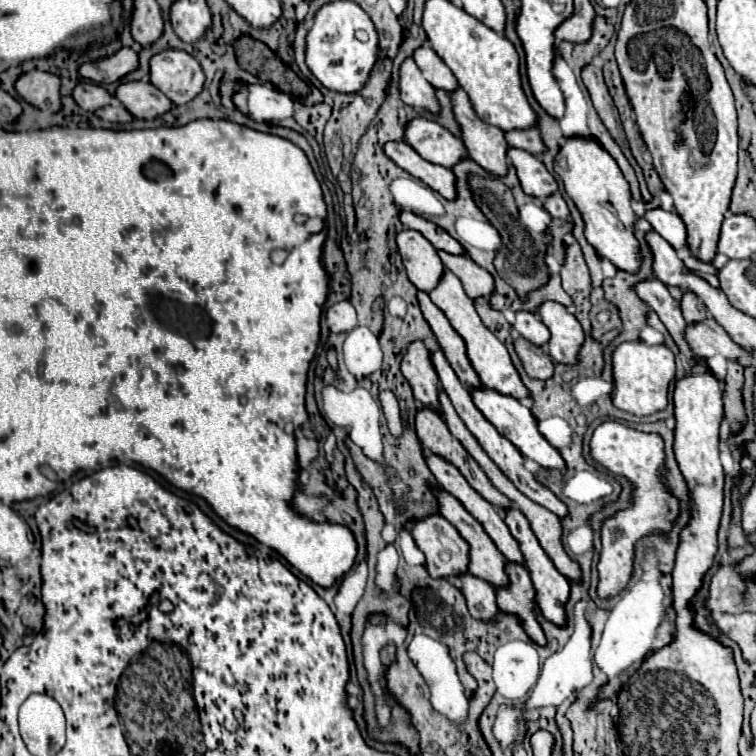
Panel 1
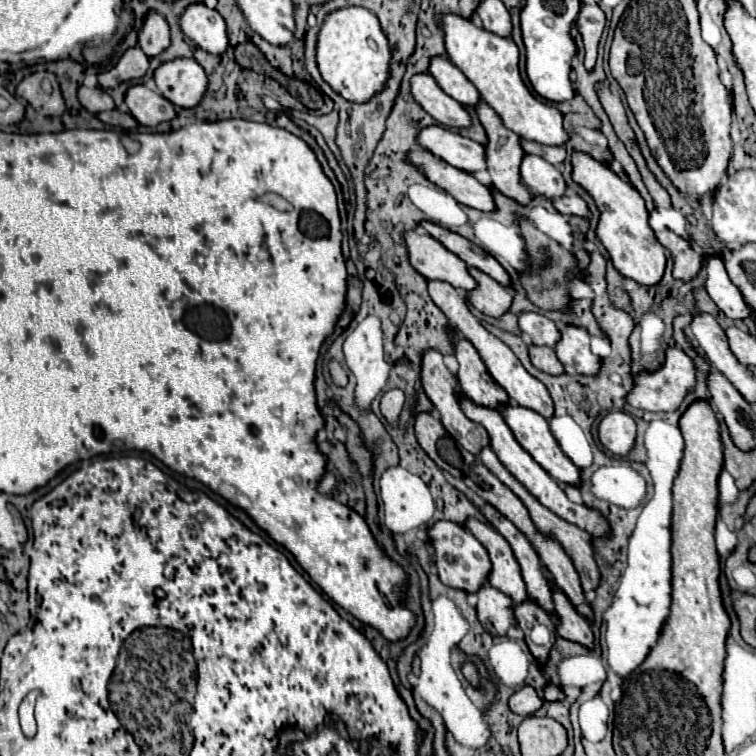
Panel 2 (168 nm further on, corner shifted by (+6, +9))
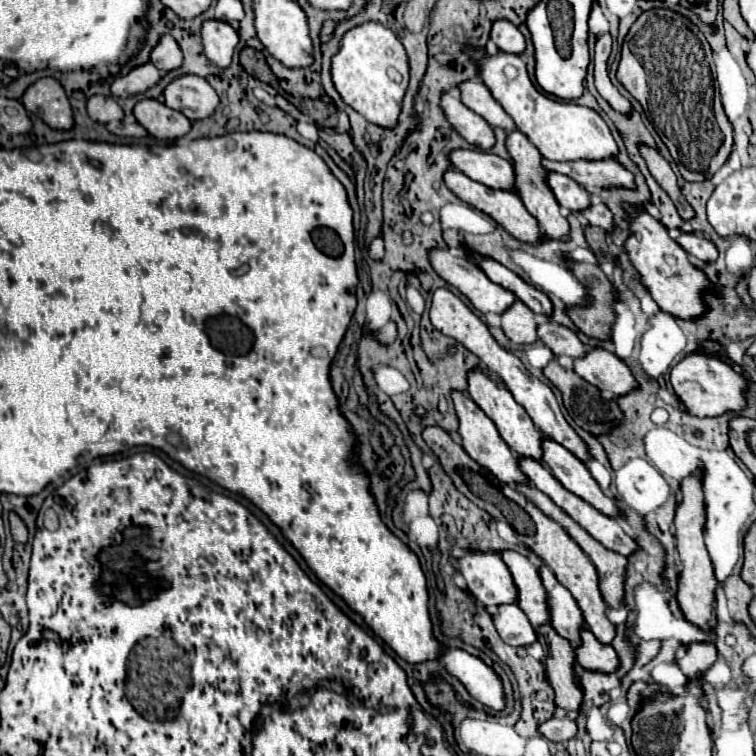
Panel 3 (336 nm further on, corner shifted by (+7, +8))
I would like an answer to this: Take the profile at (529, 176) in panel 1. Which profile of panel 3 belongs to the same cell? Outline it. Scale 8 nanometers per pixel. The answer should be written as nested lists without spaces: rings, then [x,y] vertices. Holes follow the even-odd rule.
[[[549,173],[547,183],[553,189],[561,207],[577,213],[577,211],[585,211],[591,205],[589,193],[571,177],[565,177],[561,173]]]

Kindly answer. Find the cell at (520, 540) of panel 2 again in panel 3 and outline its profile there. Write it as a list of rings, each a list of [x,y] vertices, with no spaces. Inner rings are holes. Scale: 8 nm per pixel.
[[[539,563],[539,573],[543,579],[545,589],[549,591],[549,613],[551,613],[551,625],[553,629],[571,641],[573,647],[581,645],[581,629],[585,629],[585,617],[573,599],[573,595],[555,579],[553,571],[545,565]]]

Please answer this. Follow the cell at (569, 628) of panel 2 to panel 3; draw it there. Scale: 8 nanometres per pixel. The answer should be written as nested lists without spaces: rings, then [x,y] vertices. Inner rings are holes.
[[[581,631],[583,645],[575,649],[577,663],[587,671],[597,673],[615,673],[619,669],[619,657],[611,645],[599,643],[591,631]]]

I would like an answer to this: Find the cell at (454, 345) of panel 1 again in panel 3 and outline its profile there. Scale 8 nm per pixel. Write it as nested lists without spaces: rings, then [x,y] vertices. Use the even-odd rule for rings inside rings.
[[[475,369],[469,373],[469,395],[471,399],[479,405],[479,409],[497,425],[499,435],[503,437],[503,441],[509,445],[509,449],[513,449],[513,453],[517,453],[519,457],[527,457],[533,459],[537,463],[543,465],[543,457],[541,457],[541,443],[543,443],[543,433],[533,425],[533,421],[529,419],[529,415],[525,413],[525,409],[513,399],[513,395],[507,389],[499,389],[485,371]]]

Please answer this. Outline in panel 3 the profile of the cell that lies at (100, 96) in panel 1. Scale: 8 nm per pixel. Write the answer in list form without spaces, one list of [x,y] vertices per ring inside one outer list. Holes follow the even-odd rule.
[[[93,95],[89,101],[87,101],[87,111],[89,111],[89,117],[97,123],[103,123],[107,125],[109,121],[119,121],[123,119],[123,109],[119,107],[119,103],[113,99],[113,97],[103,97],[103,95]]]

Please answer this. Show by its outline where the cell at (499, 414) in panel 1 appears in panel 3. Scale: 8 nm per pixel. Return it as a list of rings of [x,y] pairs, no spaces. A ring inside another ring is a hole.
[[[545,439],[543,441],[543,459],[545,465],[551,469],[551,473],[577,497],[585,499],[589,505],[593,505],[597,511],[601,511],[607,517],[621,517],[621,509],[617,507],[613,497],[607,497],[599,483],[591,477],[589,469],[585,467],[583,461],[573,457],[565,447],[559,443]]]

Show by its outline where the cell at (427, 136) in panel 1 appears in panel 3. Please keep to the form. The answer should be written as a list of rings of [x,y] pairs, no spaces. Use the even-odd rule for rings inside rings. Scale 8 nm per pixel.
[[[457,149],[451,153],[453,167],[463,171],[469,179],[483,183],[491,189],[513,191],[515,189],[515,171],[509,161],[481,151],[481,149]]]

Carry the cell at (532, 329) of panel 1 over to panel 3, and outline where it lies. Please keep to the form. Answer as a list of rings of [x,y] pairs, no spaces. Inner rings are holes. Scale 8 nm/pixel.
[[[543,321],[543,323],[539,323],[537,333],[539,333],[539,339],[557,357],[567,355],[571,359],[577,359],[577,357],[585,357],[585,353],[587,353],[585,345],[579,341],[579,337],[571,329],[563,327],[563,325],[555,323],[555,321]]]

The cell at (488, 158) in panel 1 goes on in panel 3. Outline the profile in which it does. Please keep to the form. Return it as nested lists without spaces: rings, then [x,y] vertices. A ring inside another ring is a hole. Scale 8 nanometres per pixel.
[[[513,131],[507,135],[507,149],[511,153],[511,157],[515,159],[515,191],[521,197],[521,201],[525,203],[525,207],[529,209],[529,213],[539,221],[541,229],[545,231],[547,237],[551,239],[559,239],[559,241],[569,241],[569,221],[563,217],[563,213],[559,211],[559,203],[553,197],[553,191],[547,185],[547,175],[549,169],[545,169],[541,165],[543,155],[539,153],[539,149],[521,133],[521,131]]]

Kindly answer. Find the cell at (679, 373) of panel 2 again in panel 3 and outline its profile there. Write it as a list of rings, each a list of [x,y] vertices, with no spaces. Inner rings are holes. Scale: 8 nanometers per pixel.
[[[693,353],[685,357],[679,365],[671,371],[671,385],[675,393],[679,395],[681,403],[685,405],[687,413],[699,415],[699,417],[719,417],[725,413],[739,415],[747,407],[747,389],[749,381],[737,373],[729,363],[715,355],[707,353]]]

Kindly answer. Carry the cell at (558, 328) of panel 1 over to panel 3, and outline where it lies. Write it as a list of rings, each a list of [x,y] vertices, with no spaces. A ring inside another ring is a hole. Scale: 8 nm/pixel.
[[[601,347],[589,349],[587,357],[573,361],[573,367],[579,377],[600,389],[607,401],[623,397],[639,387],[631,369],[617,355]]]

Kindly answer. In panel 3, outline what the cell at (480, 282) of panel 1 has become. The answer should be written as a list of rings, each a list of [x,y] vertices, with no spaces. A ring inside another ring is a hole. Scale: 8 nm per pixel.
[[[517,301],[513,307],[509,307],[501,315],[501,327],[513,343],[531,345],[531,343],[539,341],[535,313],[523,301]]]

